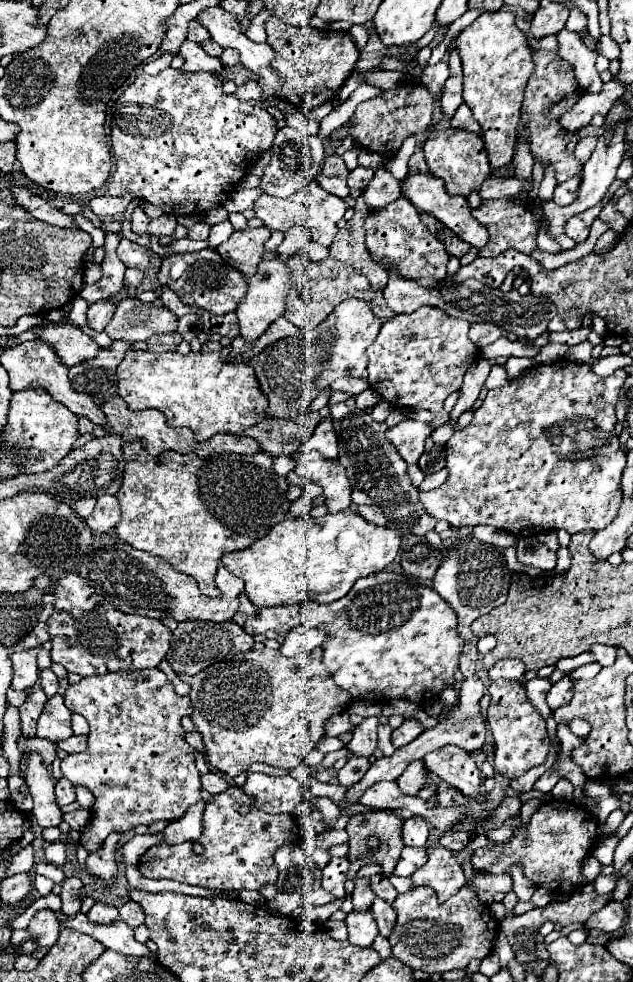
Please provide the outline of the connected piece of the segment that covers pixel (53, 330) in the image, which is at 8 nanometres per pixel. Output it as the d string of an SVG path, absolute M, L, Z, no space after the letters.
M71 323L47 325L43 329L35 329L35 339L45 341L59 355L59 361L65 367L73 367L81 361L93 359L99 353L99 345Z

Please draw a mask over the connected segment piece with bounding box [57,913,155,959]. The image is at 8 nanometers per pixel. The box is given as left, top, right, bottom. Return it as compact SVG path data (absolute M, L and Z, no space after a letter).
M57 913L57 915L59 915L59 921L63 927L71 927L81 933L89 933L91 937L101 941L107 949L115 949L123 955L139 955L139 957L149 955L151 959L155 959L155 953L151 953L147 949L147 945L135 941L133 929L123 919L117 919L111 925L97 925L97 923L91 923L87 919L87 915L83 915L83 913L75 915L73 919L65 919L61 913Z

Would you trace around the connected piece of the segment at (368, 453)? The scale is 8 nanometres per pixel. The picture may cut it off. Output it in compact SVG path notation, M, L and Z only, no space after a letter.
M335 403L329 411L341 449L339 463L347 469L347 477L353 487L353 503L377 505L387 517L389 527L395 527L401 533L423 537L431 531L437 525L437 519L425 511L419 501L419 489L413 487L407 475L407 463L395 451L395 445L385 439L387 425L375 421L367 411L347 407L345 403Z

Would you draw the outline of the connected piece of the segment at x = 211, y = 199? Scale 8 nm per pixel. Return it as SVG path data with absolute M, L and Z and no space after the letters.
M173 67L159 75L139 73L115 103L111 119L115 173L107 185L107 195L121 197L125 193L135 193L143 201L175 217L219 207L245 175L243 169L249 167L249 161L271 147L275 133L275 119L261 103L237 101L235 95L225 95L221 79L213 73L183 73Z

